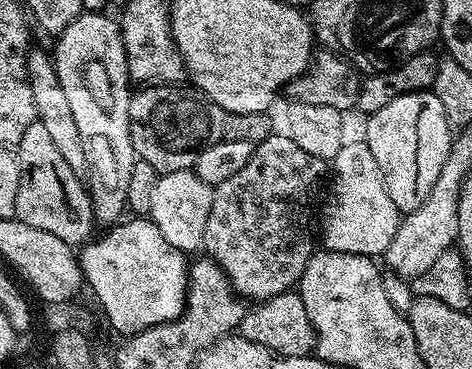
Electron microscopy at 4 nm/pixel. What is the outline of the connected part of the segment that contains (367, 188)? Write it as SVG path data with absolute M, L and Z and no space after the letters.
M348 139L343 143L341 150L337 150L333 167L335 167L335 177L331 180L331 197L323 208L322 247L329 252L382 257L387 251L389 242L393 242L393 234L397 234L401 213L397 206L393 206L393 198L389 198L389 190L385 190L381 170L377 170L377 162L373 162L373 150L369 150L366 139Z

